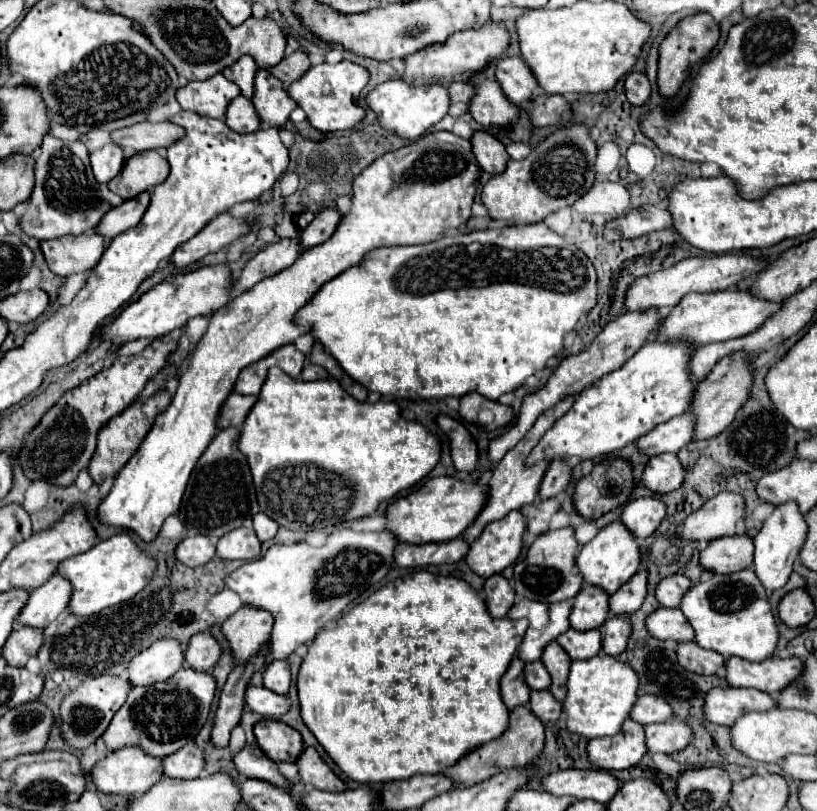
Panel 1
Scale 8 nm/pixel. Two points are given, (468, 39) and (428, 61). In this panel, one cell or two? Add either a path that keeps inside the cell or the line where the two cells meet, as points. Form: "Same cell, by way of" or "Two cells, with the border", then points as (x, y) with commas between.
Same cell, by way of (448, 54)

